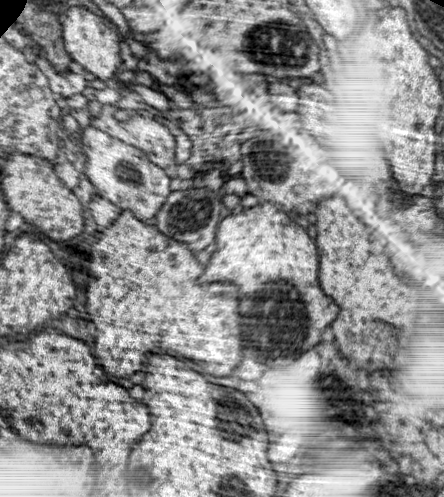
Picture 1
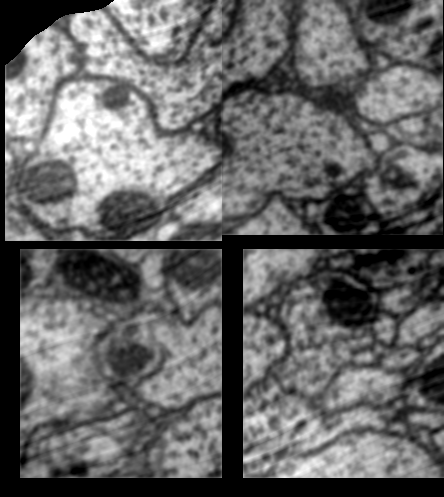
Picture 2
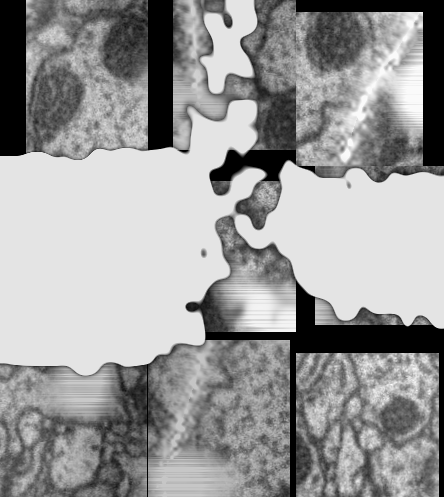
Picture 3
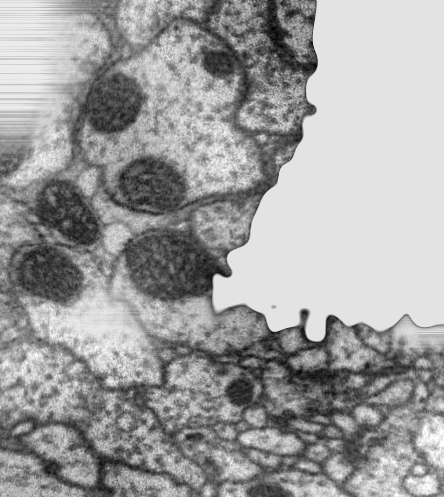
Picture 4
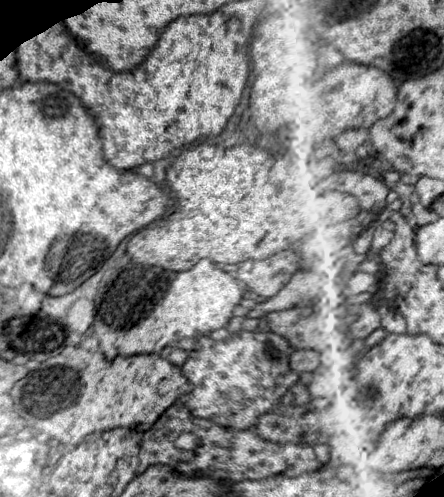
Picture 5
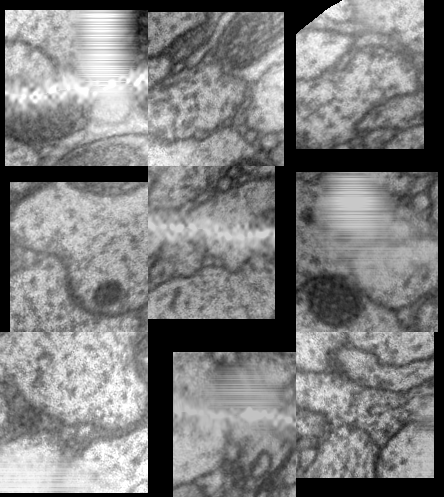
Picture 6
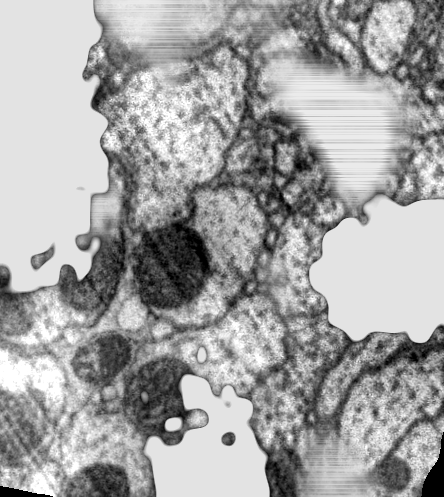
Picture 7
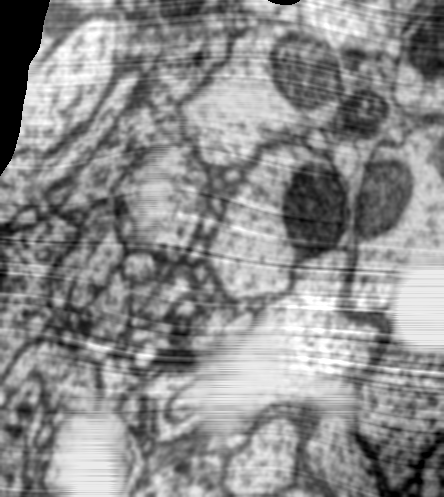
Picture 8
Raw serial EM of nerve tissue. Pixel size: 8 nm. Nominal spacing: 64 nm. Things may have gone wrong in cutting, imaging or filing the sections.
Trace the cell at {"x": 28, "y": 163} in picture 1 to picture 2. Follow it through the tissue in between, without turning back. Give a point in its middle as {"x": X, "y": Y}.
{"x": 405, "y": 88}

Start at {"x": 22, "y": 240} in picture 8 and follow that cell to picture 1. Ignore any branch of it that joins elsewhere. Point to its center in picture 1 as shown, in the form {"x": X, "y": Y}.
{"x": 240, "y": 16}

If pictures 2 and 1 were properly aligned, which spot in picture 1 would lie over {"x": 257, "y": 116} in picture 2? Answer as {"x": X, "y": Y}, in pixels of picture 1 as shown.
{"x": 119, "y": 332}

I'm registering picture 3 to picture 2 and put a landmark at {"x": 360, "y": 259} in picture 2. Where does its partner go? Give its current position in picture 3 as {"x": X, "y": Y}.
{"x": 433, "y": 450}

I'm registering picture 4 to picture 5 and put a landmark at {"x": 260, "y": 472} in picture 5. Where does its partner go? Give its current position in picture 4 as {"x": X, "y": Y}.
{"x": 154, "y": 469}

